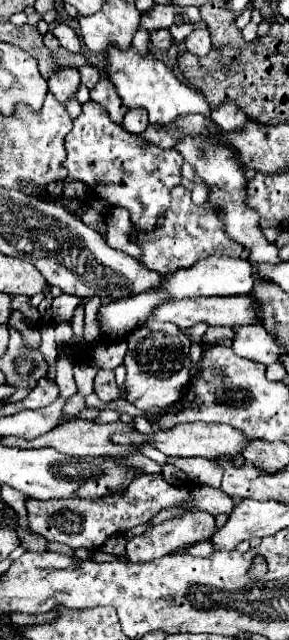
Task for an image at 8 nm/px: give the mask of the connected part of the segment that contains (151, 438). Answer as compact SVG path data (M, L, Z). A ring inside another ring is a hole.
M184 422L168 430L156 430L154 434L142 434L138 430L130 434L114 434L112 442L120 446L142 446L144 442L152 442L152 446L166 456L174 456L174 458L202 456L208 460L216 460L220 456L238 456L242 448L248 444L248 440L244 440L244 436L238 436L234 428L224 426L224 424L204 424L204 422Z

